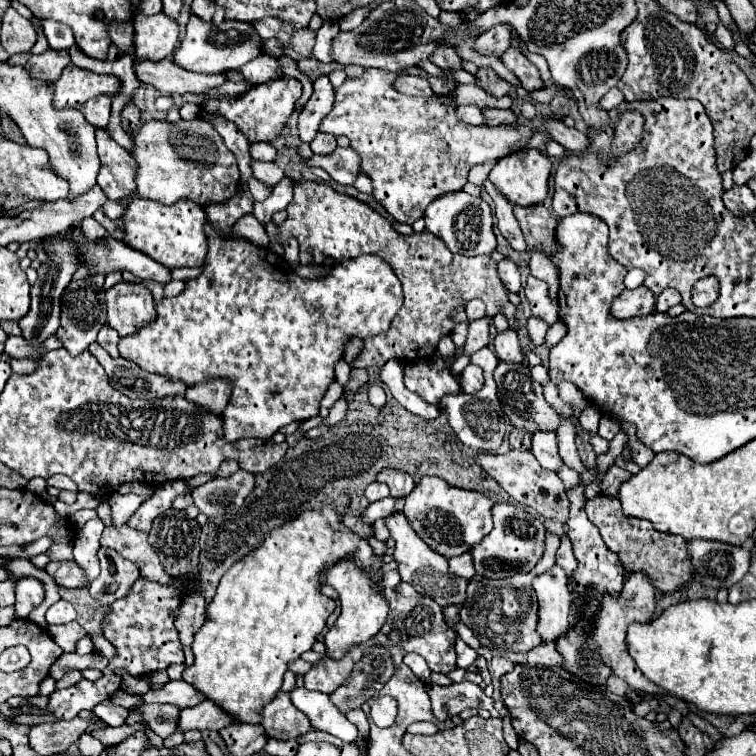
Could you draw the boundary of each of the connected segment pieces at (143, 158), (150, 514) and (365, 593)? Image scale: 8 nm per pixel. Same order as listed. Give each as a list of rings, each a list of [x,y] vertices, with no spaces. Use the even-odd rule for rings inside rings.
[[[193,119],[193,121],[177,121],[175,125],[173,125],[173,123],[167,123],[167,121],[147,121],[147,123],[133,135],[133,141],[135,141],[135,149],[133,149],[131,155],[133,155],[133,157],[137,159],[137,163],[139,163],[137,193],[139,193],[141,197],[145,197],[145,199],[155,199],[155,201],[161,201],[161,203],[165,203],[165,205],[171,205],[171,203],[175,203],[175,201],[179,201],[179,199],[191,199],[191,201],[195,201],[195,203],[199,203],[199,205],[207,205],[207,203],[223,203],[225,199],[229,199],[229,197],[235,195],[237,185],[239,185],[237,159],[235,159],[235,155],[225,147],[221,135],[219,135],[207,121],[203,121],[203,119]]]
[[[175,479],[175,481],[167,481],[163,485],[157,487],[157,491],[153,493],[153,497],[149,501],[145,501],[137,513],[129,519],[129,525],[141,531],[149,531],[151,529],[151,521],[161,515],[163,511],[167,511],[173,503],[173,499],[177,495],[189,495],[191,487],[187,485],[185,479]]]
[[[343,559],[335,563],[335,567],[327,573],[327,585],[331,585],[339,593],[341,615],[325,635],[325,645],[327,645],[325,655],[329,659],[343,659],[351,647],[369,641],[381,631],[383,623],[387,621],[389,609],[385,597],[381,597],[381,591],[375,589],[375,583],[361,571],[359,565],[355,565],[353,559]]]

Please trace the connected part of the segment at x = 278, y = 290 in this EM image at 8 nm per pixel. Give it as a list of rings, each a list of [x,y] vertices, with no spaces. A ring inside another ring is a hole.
[[[211,221],[205,223],[205,235],[207,235],[207,241],[209,241],[209,251],[207,251],[201,275],[197,279],[187,279],[183,293],[179,293],[177,297],[157,301],[155,303],[157,319],[143,325],[133,335],[121,337],[119,353],[121,353],[121,357],[137,363],[147,373],[157,373],[157,375],[163,375],[163,377],[179,379],[187,387],[209,381],[209,379],[225,379],[233,387],[229,405],[223,411],[223,437],[225,437],[225,441],[237,441],[237,439],[243,439],[243,437],[271,439],[281,427],[285,427],[289,423],[299,423],[299,421],[305,421],[305,419],[311,419],[311,417],[319,415],[321,399],[327,393],[329,385],[335,381],[335,363],[343,359],[347,341],[351,341],[353,337],[369,339],[369,337],[375,337],[375,335],[381,335],[381,333],[389,331],[391,321],[395,319],[395,315],[403,307],[403,299],[405,299],[403,297],[403,287],[401,287],[401,281],[397,279],[393,267],[387,261],[383,261],[379,255],[359,255],[359,257],[353,257],[349,261],[341,261],[341,263],[333,265],[329,275],[325,275],[321,279],[301,279],[301,277],[295,275],[291,265],[287,261],[283,261],[279,255],[275,255],[271,249],[253,245],[249,239],[243,239],[243,237],[223,235],[223,233],[215,231]]]

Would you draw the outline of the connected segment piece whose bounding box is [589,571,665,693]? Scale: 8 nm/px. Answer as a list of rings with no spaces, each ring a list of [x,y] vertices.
[[[641,571],[629,573],[629,577],[627,577],[627,581],[625,581],[625,585],[623,585],[623,589],[621,589],[621,593],[617,597],[613,597],[611,593],[603,593],[599,611],[589,621],[589,625],[593,627],[593,641],[597,643],[597,651],[601,655],[601,661],[605,661],[605,665],[611,667],[613,675],[617,675],[619,679],[627,681],[629,687],[633,687],[633,689],[647,691],[647,693],[665,693],[655,683],[647,681],[647,677],[639,671],[639,667],[635,665],[635,661],[627,653],[627,645],[625,645],[627,627],[631,623],[635,623],[635,621],[643,623],[643,621],[651,619],[653,609],[655,609],[655,591],[657,589],[649,581],[649,577],[645,577],[645,573],[641,573]]]

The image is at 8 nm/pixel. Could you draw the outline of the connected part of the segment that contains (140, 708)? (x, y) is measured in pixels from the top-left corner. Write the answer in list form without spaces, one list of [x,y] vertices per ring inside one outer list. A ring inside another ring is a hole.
[[[141,703],[137,707],[127,709],[129,713],[139,713],[143,721],[159,735],[169,737],[177,729],[177,707],[173,705],[157,705],[157,703]]]

